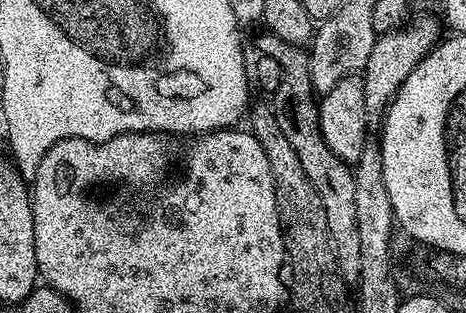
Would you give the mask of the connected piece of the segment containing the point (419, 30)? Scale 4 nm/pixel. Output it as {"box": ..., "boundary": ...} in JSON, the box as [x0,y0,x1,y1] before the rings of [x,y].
{"box":[362,17,441,126],"boundary":[[[416,17],[410,21],[377,36],[374,51],[370,51],[370,59],[362,70],[369,126],[381,124],[384,114],[388,112],[389,103],[402,87],[406,75],[410,75],[410,71],[414,71],[414,67],[418,67],[418,63],[422,63],[422,59],[441,40],[439,20],[436,22],[432,17]]]}

